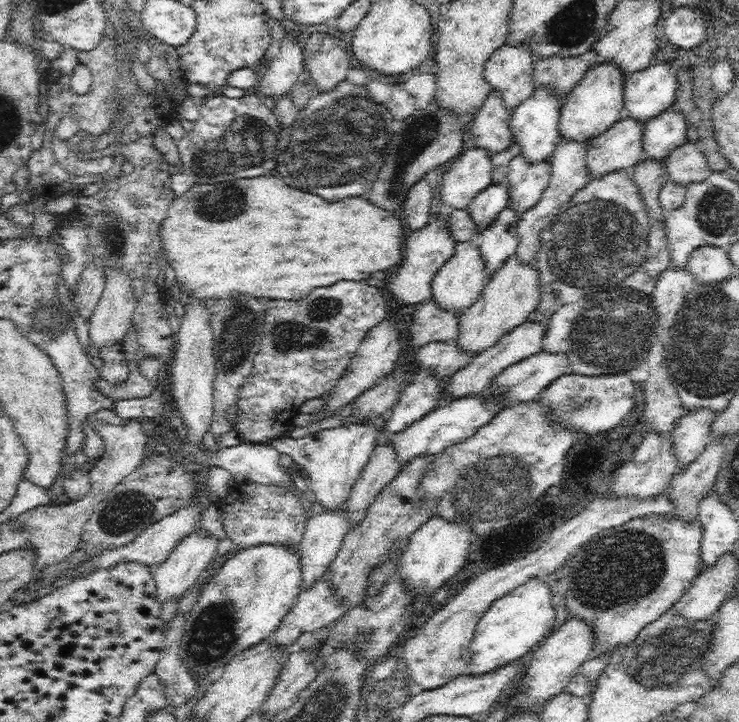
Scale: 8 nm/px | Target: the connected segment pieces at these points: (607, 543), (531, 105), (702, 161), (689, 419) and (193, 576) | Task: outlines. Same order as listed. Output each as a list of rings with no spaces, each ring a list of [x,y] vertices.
[[[676,514],[644,515],[599,532],[584,543],[576,558],[570,562],[572,580],[566,594],[566,606],[574,616],[585,620],[592,627],[595,634],[593,656],[608,649],[612,652],[622,647],[622,644],[630,644],[642,628],[658,620],[681,599],[698,576],[698,568],[701,566],[701,534],[702,527],[698,520],[682,520]]]
[[[536,86],[534,92],[512,110],[510,128],[521,153],[530,164],[550,160],[556,143],[561,138],[558,125],[564,98],[558,96],[551,86]]]
[[[690,141],[682,144],[682,146],[678,146],[678,148],[674,148],[674,150],[670,152],[670,154],[663,160],[663,163],[665,164],[667,172],[669,173],[670,180],[684,187],[692,184],[692,182],[703,182],[712,174],[706,155],[700,148],[698,148],[697,143],[694,144]]]
[[[709,408],[687,410],[686,414],[676,422],[670,433],[672,448],[680,466],[688,467],[702,454],[711,442],[711,424],[716,412]]]
[[[200,527],[194,533],[186,535],[180,540],[174,550],[166,557],[166,560],[161,562],[157,568],[152,569],[160,605],[170,598],[181,599],[190,590],[190,587],[198,582],[200,574],[208,566],[208,563],[218,556],[218,541],[214,535],[210,535]]]

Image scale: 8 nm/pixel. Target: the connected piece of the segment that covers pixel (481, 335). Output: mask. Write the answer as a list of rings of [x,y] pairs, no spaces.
[[[516,256],[510,257],[502,268],[498,268],[488,280],[482,294],[472,306],[460,315],[458,346],[473,356],[494,346],[502,338],[502,334],[514,330],[518,324],[524,323],[540,304],[541,288],[538,267],[533,264],[522,264]]]

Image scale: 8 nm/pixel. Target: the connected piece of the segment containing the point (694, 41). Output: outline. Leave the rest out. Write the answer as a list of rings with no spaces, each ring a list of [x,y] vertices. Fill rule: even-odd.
[[[689,6],[669,8],[661,21],[661,32],[664,32],[676,47],[692,50],[705,40],[708,27],[706,16],[709,16],[709,13],[710,11]]]

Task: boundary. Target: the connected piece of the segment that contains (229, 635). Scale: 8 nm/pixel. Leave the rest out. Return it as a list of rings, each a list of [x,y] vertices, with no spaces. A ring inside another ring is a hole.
[[[258,544],[258,546],[241,549],[239,553],[236,553],[219,567],[217,574],[213,574],[208,583],[205,582],[201,586],[201,593],[198,596],[197,602],[195,602],[193,609],[186,614],[184,634],[180,643],[180,654],[182,654],[184,665],[190,672],[194,672],[196,680],[204,683],[204,678],[209,674],[209,672],[212,672],[216,667],[226,665],[235,656],[235,654],[238,654],[238,652],[243,652],[244,650],[254,646],[254,644],[260,644],[262,640],[272,638],[285,614],[295,604],[297,596],[300,594],[302,589],[302,584],[301,558],[298,549],[291,548],[291,546],[282,546],[281,544]]]

